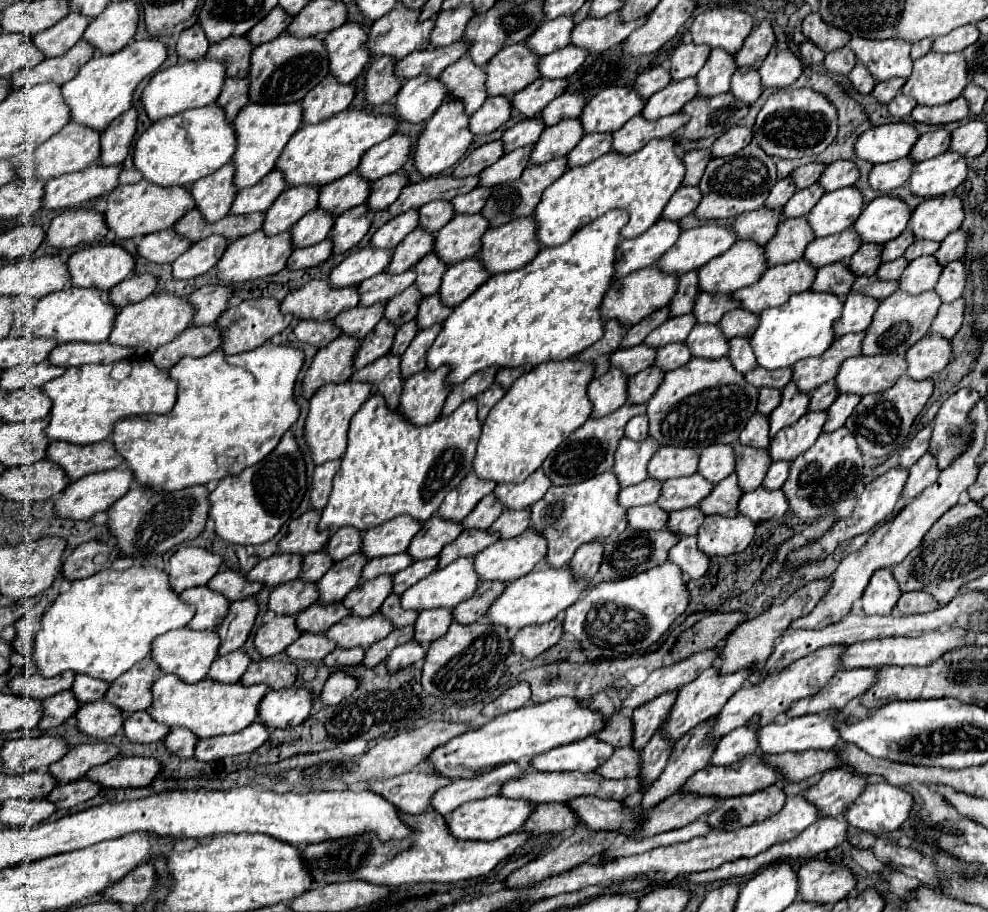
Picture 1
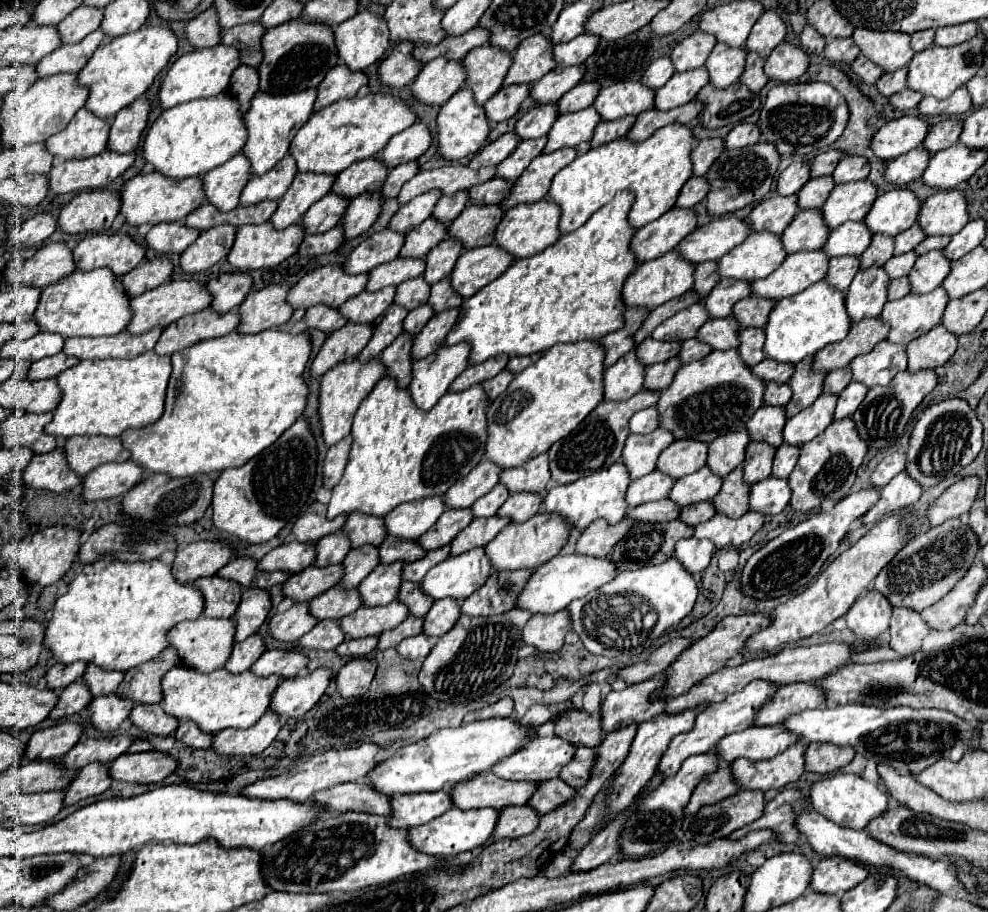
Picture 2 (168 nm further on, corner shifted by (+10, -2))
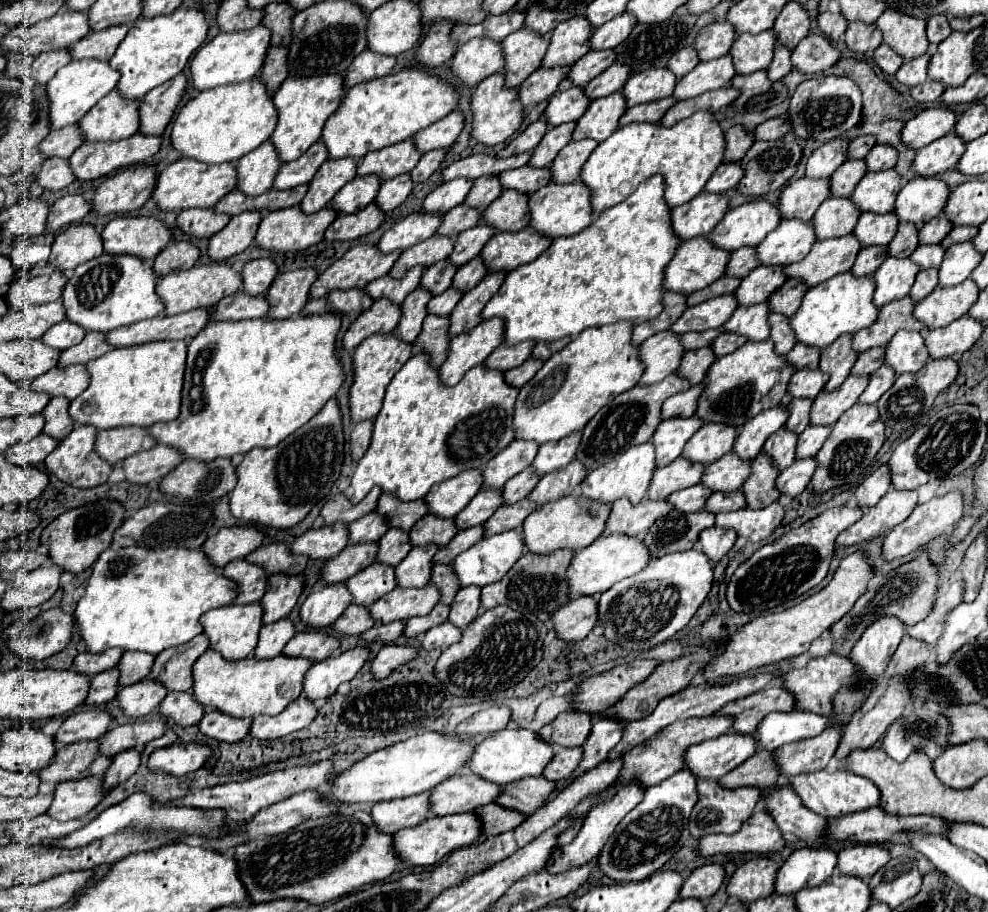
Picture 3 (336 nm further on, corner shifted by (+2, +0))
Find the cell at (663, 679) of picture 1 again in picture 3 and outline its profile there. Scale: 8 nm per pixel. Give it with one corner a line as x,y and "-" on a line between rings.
596,717
592,723
592,731
590,731
590,739
586,739
586,743
582,743
582,763
578,765
578,771
574,771
574,775
570,775
570,779
558,781
556,783
556,791
562,791
564,787
568,787
576,777
584,775
586,771
598,767
610,753
610,749
618,743
618,739
622,737
622,729
624,725
616,719
610,717

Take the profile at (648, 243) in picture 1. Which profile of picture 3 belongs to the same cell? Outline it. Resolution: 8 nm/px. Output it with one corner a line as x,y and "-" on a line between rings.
702,191
686,205
672,209
672,225
682,241
708,235
728,213
728,197
722,193

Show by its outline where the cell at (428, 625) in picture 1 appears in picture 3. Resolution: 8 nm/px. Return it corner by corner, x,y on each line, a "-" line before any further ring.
462,587
452,601
452,611
448,621
456,627
466,627
470,621
476,619
480,609
480,587

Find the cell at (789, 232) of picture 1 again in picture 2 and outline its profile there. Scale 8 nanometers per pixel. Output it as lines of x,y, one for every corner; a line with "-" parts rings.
806,209
806,211
798,211
794,221
784,229
782,233
782,245
784,251
790,253
798,253
802,251
814,251
820,249
826,243
828,237
828,229
822,223
822,211
820,209

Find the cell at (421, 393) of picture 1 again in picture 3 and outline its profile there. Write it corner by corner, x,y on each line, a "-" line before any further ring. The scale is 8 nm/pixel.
486,319
474,329
452,337
450,355
440,369
442,383
456,385
468,369
472,369
474,365
482,365
500,343
502,319

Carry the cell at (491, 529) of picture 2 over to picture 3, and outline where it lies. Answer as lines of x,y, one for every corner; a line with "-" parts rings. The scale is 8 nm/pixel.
522,499
518,503
512,503
512,505
502,505
486,523
484,523
484,529
486,529
486,535
496,535
496,533
502,533
502,531
508,531
508,529
518,529
522,527
524,519
534,511
534,503
530,503
528,499

